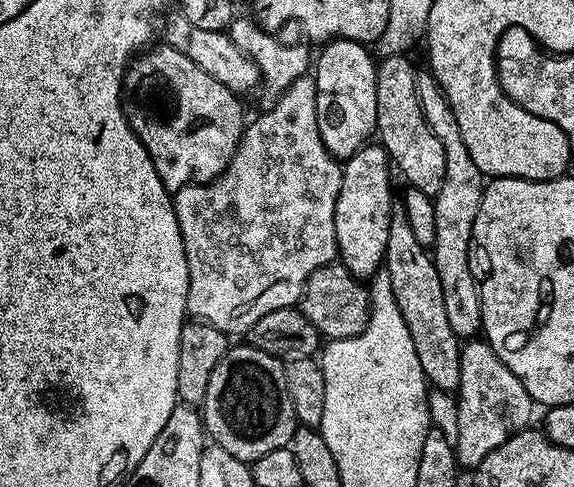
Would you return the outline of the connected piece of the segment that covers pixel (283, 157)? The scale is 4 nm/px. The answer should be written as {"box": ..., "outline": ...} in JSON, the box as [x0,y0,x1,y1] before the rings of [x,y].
{"box":[172,73,342,336],"outline":[[[312,73],[302,76],[291,84],[281,94],[276,95],[270,110],[265,110],[257,119],[246,125],[241,143],[237,145],[235,156],[227,164],[227,168],[218,178],[210,182],[198,182],[192,186],[185,186],[172,195],[175,216],[179,224],[179,232],[183,236],[183,248],[187,256],[189,269],[189,291],[187,292],[187,314],[190,319],[200,320],[219,328],[227,336],[233,334],[244,335],[260,320],[267,316],[267,312],[275,312],[275,308],[297,306],[301,300],[301,293],[315,268],[323,268],[338,261],[337,241],[335,240],[335,200],[339,196],[341,187],[342,163],[333,158],[323,144],[323,136],[319,136],[319,116],[317,115],[317,80]]]}

